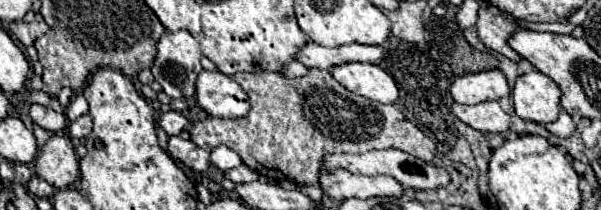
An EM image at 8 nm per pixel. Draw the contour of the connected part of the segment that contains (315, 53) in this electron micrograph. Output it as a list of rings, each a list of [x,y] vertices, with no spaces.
[[[308,41],[298,53],[296,61],[300,61],[304,67],[312,69],[330,69],[334,65],[342,63],[352,63],[352,61],[362,61],[362,63],[378,63],[382,59],[384,51],[382,47],[372,47],[372,45],[340,45],[340,47],[322,47],[314,41]]]

